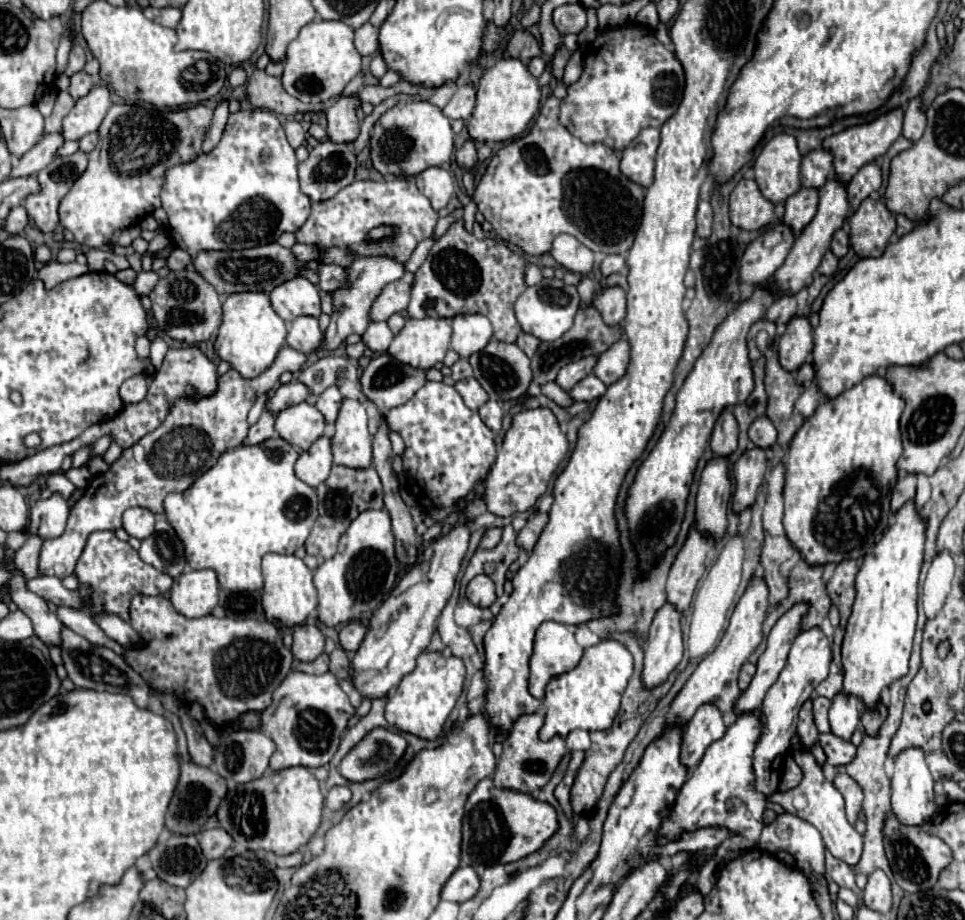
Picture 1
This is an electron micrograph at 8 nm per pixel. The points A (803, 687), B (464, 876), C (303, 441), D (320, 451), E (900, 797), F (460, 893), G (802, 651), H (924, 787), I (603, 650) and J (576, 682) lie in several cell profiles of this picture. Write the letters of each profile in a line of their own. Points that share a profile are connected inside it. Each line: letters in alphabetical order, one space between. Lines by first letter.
A G
B F
C
D
E H
I J

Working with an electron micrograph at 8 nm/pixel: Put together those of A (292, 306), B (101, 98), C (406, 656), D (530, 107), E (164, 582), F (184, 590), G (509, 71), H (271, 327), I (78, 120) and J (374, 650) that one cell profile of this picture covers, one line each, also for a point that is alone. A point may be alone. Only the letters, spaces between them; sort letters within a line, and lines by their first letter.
A
B I
C J
D G
E
F
H

